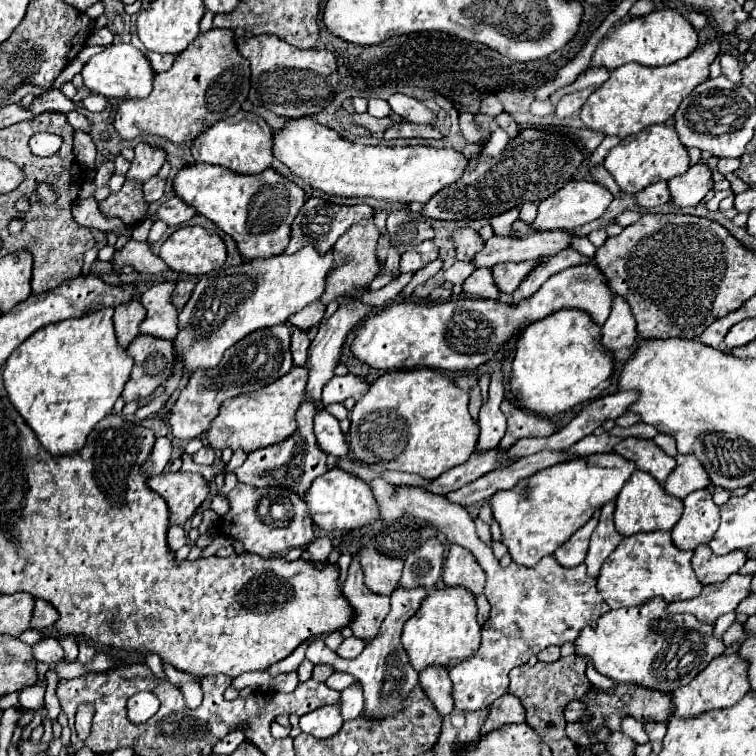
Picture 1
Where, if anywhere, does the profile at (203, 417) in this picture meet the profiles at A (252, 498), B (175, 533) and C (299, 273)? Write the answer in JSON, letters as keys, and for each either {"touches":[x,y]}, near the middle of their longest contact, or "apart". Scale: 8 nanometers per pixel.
{"A":"apart","B":"apart","C":{"touches":[233,345]}}

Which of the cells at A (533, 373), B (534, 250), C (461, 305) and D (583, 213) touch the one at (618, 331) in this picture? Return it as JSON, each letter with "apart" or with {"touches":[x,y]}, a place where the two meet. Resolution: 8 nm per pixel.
{"A":{"touches":[601,343]},"B":"apart","C":{"touches":[609,311]},"D":"apart"}

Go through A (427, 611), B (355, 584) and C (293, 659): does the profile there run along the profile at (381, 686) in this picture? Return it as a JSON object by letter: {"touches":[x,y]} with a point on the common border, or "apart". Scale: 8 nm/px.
{"A":{"touches":[402,630]},"B":{"touches":[381,621]},"C":{"touches":[306,648]}}

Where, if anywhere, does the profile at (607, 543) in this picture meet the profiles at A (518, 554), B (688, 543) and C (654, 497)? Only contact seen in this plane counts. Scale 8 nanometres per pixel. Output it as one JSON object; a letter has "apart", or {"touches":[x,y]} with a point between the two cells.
{"A":{"touches":[606,503]},"B":"apart","C":{"touches":[614,522]}}

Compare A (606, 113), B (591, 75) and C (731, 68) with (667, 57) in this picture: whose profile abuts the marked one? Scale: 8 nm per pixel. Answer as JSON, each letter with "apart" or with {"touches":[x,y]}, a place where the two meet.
{"A":{"touches":[654,66]},"B":{"touches":[600,66]},"C":"apart"}

